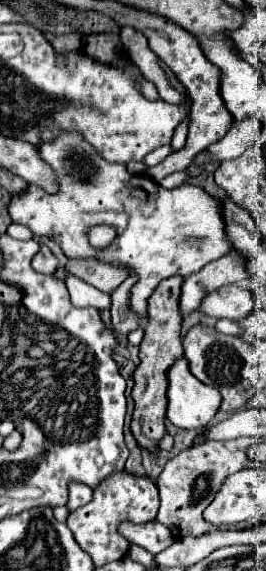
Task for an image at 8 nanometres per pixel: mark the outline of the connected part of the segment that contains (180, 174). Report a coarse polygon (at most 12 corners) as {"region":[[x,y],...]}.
{"region":[[184,171],[164,177],[160,181],[162,187],[178,187],[186,181],[186,173]]}

